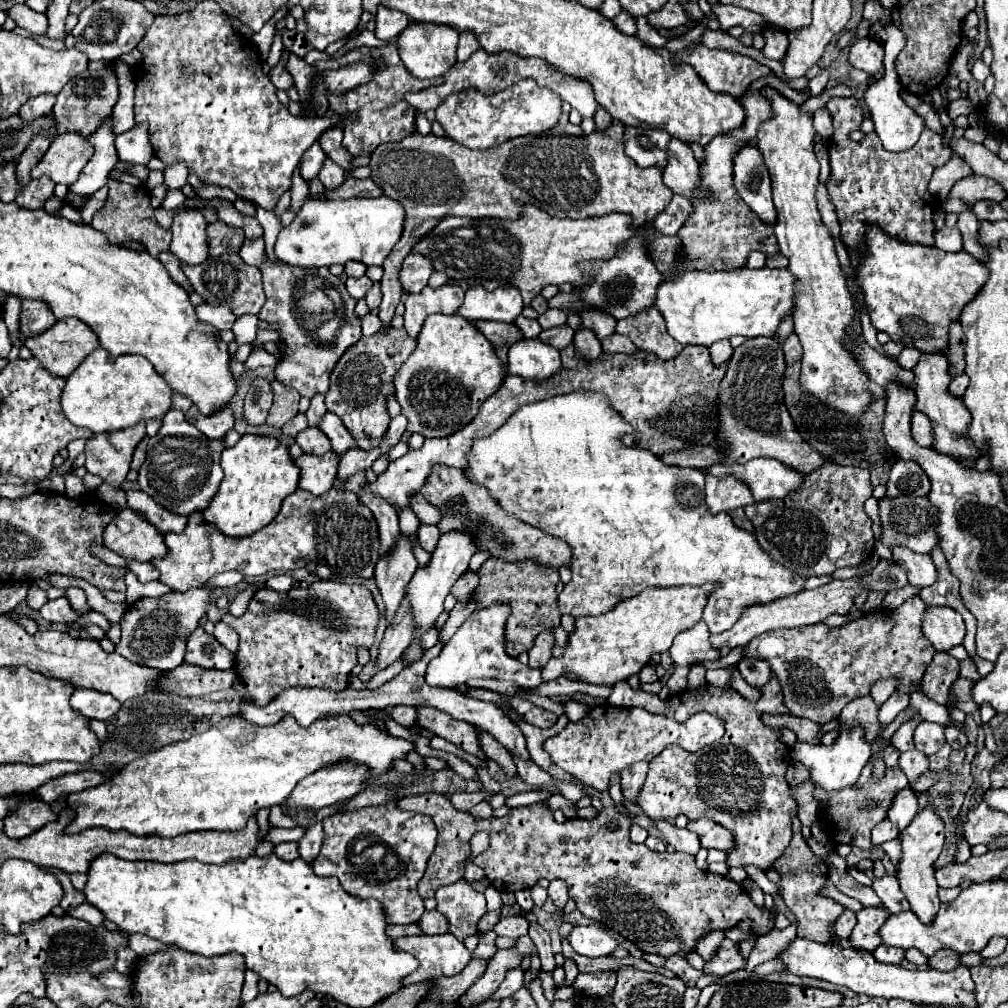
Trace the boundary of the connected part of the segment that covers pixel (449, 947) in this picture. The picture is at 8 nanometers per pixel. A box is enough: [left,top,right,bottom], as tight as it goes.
[394,934,472,986]

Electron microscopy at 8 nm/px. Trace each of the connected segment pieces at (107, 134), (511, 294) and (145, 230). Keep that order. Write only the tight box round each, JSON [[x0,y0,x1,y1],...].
[[70,116,118,196],[458,286,524,322],[92,180,172,258]]

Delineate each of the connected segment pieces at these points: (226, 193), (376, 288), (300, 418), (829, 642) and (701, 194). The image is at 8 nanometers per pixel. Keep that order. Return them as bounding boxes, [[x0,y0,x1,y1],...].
[[196,184,239,202],[364,284,382,310],[282,414,308,436],[744,596,936,724],[672,84,778,276]]

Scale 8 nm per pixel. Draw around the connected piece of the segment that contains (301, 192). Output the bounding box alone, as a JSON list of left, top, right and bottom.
[280,164,308,226]

